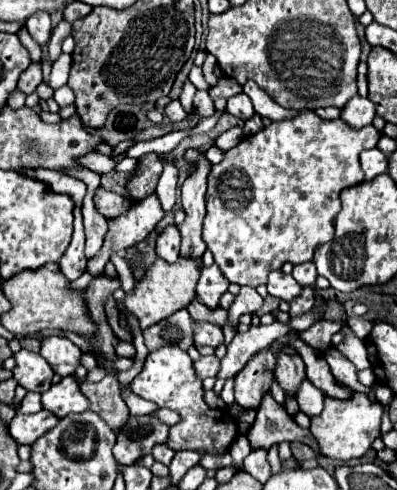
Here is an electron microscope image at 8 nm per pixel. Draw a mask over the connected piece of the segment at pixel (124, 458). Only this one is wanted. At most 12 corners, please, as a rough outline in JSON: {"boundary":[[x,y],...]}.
{"boundary":[[120,433],[114,445],[114,459],[132,465],[142,455],[138,439]]}

